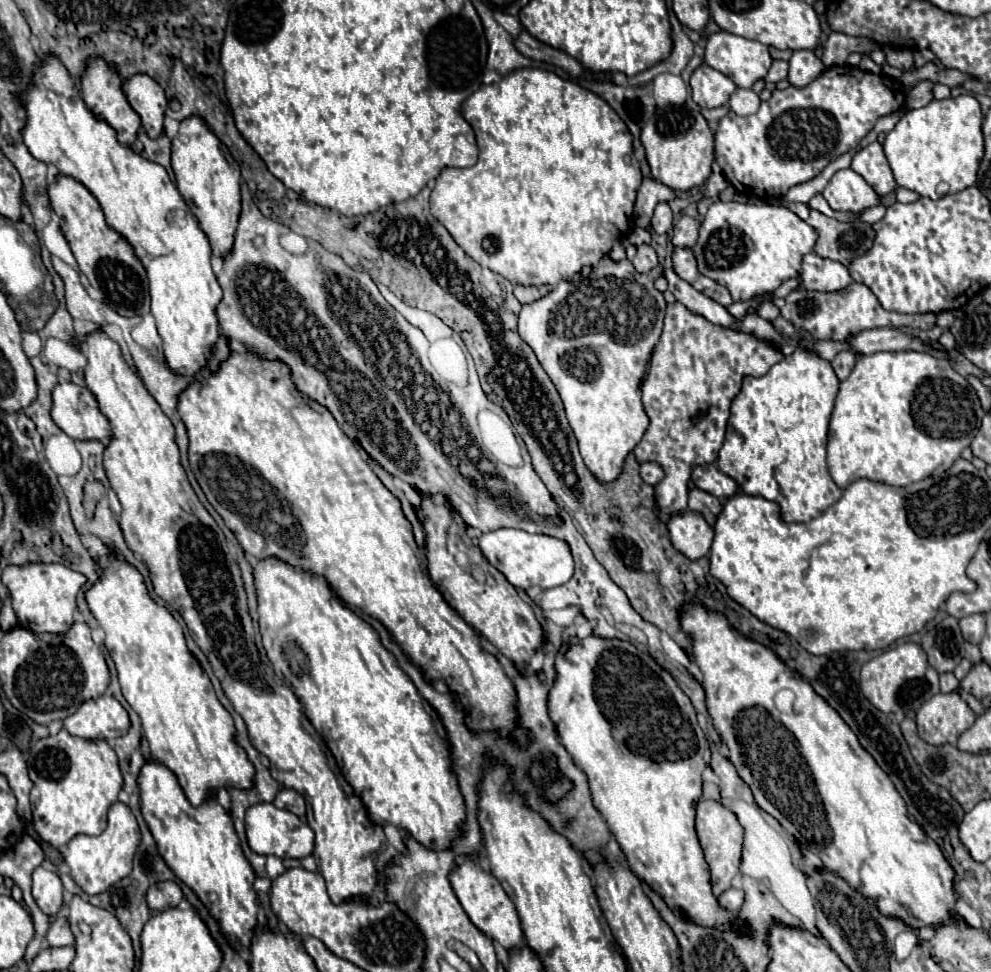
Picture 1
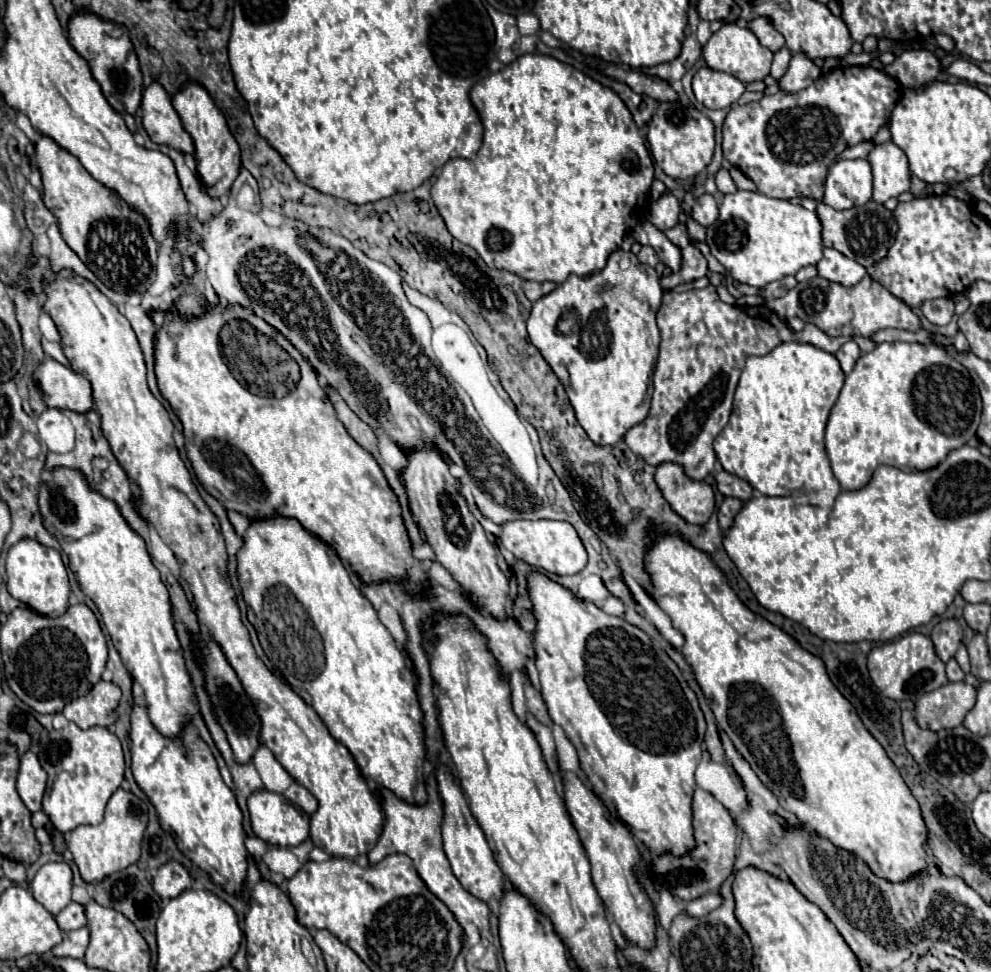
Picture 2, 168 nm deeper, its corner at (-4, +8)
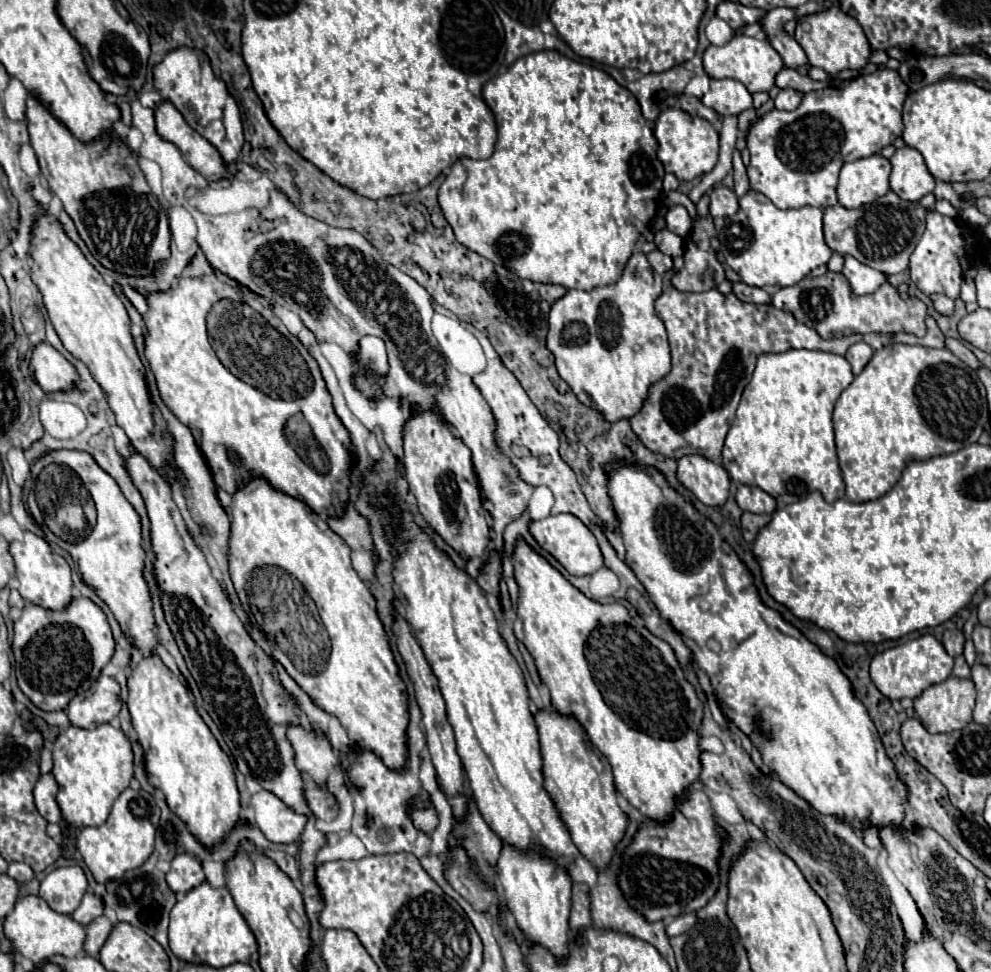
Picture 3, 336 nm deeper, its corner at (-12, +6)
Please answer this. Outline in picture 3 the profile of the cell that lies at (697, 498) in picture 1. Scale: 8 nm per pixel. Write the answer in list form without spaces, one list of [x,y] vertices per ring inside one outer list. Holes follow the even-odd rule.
[[[743,512],[741,516],[741,528],[743,528],[743,538],[747,542],[753,542],[757,536],[757,530],[769,522],[769,514],[753,514],[753,512]]]

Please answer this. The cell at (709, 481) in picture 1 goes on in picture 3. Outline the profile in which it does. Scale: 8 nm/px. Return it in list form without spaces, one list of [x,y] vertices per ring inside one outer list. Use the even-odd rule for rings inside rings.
[[[747,484],[737,486],[735,500],[741,510],[755,512],[755,514],[771,514],[777,508],[775,498],[771,498],[767,492],[759,490],[757,486],[747,486]]]

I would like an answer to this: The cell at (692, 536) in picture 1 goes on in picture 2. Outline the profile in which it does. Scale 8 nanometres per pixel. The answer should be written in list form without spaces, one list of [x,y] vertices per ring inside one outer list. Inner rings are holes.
[[[665,462],[657,466],[655,482],[659,484],[671,508],[691,524],[705,524],[715,510],[713,488],[705,482],[691,480],[681,464]]]

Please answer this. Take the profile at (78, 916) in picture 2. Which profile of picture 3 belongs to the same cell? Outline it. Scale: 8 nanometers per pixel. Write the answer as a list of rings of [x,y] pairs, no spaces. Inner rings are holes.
[[[85,894],[79,908],[71,914],[71,918],[75,922],[79,922],[81,926],[87,926],[89,922],[93,922],[95,918],[99,918],[103,914],[103,902],[101,898],[93,896],[93,894]]]

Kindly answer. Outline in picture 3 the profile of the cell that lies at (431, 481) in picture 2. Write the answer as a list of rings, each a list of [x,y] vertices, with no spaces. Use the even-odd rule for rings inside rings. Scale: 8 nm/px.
[[[437,412],[413,414],[403,432],[403,468],[409,490],[417,498],[417,508],[427,524],[461,556],[485,558],[491,542],[489,524],[481,506],[481,492],[475,484],[469,448],[451,436]]]

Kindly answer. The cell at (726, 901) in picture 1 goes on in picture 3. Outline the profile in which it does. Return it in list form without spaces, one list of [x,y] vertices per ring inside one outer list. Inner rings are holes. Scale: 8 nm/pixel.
[[[679,914],[671,924],[667,924],[667,936],[679,936],[683,932],[687,932],[691,926],[695,926],[697,922],[697,914]]]

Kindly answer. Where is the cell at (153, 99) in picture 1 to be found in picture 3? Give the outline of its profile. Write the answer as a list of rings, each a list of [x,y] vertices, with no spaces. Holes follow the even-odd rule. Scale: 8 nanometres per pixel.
[[[167,100],[157,102],[155,124],[157,134],[163,140],[175,144],[183,152],[185,160],[207,180],[227,178],[227,166],[223,164],[217,148],[187,124],[171,102]]]

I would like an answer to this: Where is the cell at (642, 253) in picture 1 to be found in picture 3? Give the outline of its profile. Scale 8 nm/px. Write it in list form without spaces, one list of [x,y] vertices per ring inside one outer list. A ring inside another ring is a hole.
[[[659,250],[649,252],[649,254],[647,254],[647,260],[649,260],[649,264],[653,266],[653,270],[655,270],[657,274],[665,274],[665,272],[673,268],[673,259],[659,252]]]

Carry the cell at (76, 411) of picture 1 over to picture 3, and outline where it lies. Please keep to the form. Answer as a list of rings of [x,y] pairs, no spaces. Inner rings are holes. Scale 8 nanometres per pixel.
[[[39,344],[33,352],[29,364],[35,382],[43,388],[43,392],[67,392],[77,386],[79,374],[73,364],[69,364],[51,344]]]

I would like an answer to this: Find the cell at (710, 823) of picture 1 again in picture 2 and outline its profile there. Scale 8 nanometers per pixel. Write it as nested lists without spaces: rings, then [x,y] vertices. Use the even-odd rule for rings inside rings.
[[[697,788],[693,794],[693,836],[693,850],[685,852],[683,856],[673,856],[671,852],[655,856],[649,870],[649,878],[657,892],[669,890],[683,902],[701,898],[707,892],[717,892],[725,878],[733,872],[737,856],[737,828],[733,816],[721,802],[717,802],[709,792],[701,788]]]

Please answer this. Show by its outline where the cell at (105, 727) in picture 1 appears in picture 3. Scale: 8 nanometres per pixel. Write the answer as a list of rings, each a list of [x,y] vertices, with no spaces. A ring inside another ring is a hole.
[[[101,676],[97,684],[83,696],[75,696],[67,706],[67,716],[73,726],[95,728],[99,724],[111,722],[121,710],[121,686],[109,678]]]

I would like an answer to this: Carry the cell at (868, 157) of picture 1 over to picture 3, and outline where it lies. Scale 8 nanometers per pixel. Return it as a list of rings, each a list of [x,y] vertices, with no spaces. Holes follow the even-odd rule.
[[[903,146],[895,150],[889,162],[891,162],[891,176],[889,176],[891,192],[899,194],[899,198],[917,202],[925,194],[933,192],[935,178],[929,174],[921,158],[921,152],[917,152],[915,148]]]

